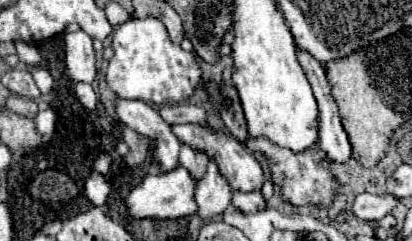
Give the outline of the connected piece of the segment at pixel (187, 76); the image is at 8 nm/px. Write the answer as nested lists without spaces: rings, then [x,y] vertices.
[[[130,18],[116,26],[112,36],[114,56],[106,70],[106,82],[118,98],[142,100],[156,106],[178,104],[188,100],[202,80],[200,56],[196,52],[184,52],[174,44],[166,32],[166,26],[154,18]]]

